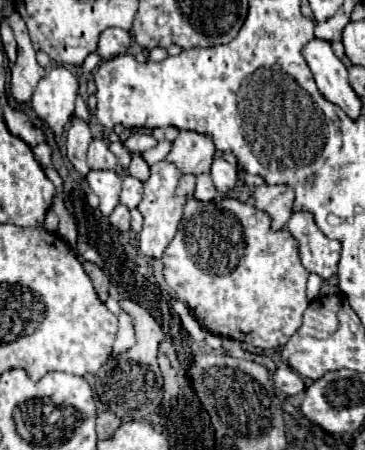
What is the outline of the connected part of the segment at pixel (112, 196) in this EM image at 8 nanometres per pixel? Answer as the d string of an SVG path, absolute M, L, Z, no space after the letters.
M90 171L86 175L86 181L90 189L100 197L102 215L110 215L112 209L118 205L122 179L114 171Z

